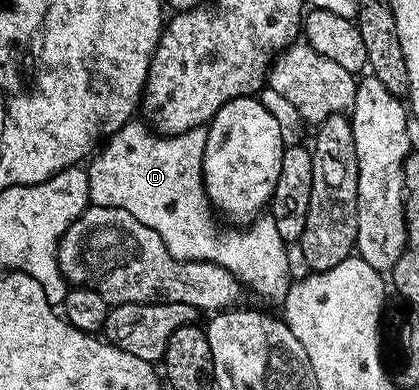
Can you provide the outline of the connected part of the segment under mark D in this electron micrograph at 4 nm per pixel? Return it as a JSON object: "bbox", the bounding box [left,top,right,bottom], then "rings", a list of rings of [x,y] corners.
{"bbox":[87,121,291,304],"rings":[[[137,121],[123,124],[92,155],[87,166],[90,203],[119,206],[131,212],[139,224],[147,224],[147,228],[157,233],[175,260],[214,262],[231,271],[246,287],[253,286],[259,297],[276,304],[285,301],[291,283],[287,243],[275,229],[275,220],[261,216],[244,228],[220,230],[217,227],[218,215],[205,191],[205,130],[198,128],[162,136],[144,121]]]}

